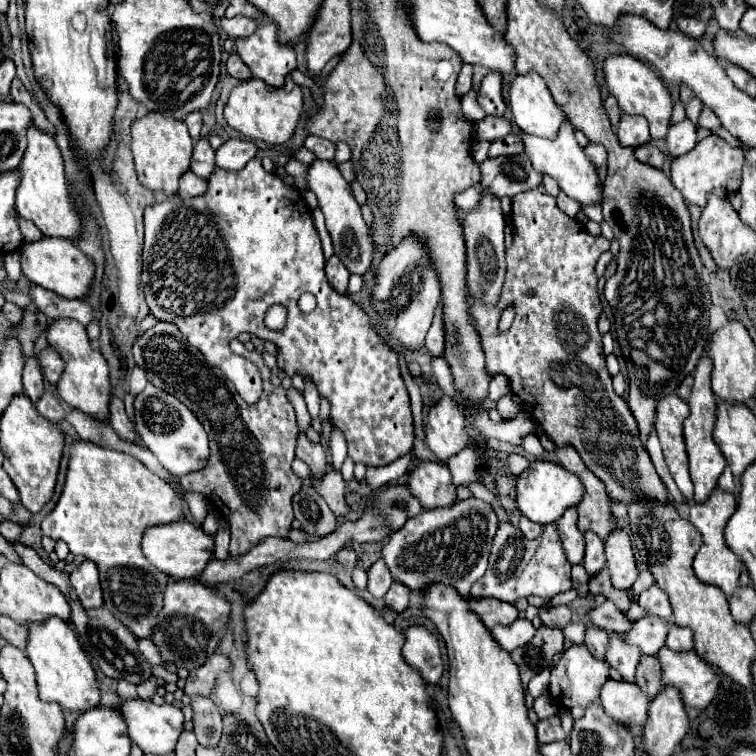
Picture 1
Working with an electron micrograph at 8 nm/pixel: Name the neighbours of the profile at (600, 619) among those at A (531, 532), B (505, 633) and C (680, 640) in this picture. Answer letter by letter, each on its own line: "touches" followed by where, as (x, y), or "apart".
A: apart
B: apart
C: apart

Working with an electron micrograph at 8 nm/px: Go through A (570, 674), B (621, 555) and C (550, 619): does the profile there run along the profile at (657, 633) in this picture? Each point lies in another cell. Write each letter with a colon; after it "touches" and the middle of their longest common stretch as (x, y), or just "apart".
A: apart
B: apart
C: apart

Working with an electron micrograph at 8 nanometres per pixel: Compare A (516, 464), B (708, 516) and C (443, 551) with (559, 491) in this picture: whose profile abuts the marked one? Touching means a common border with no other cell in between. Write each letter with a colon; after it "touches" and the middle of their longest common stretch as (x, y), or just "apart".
A: touches (524, 470)
B: apart
C: apart

